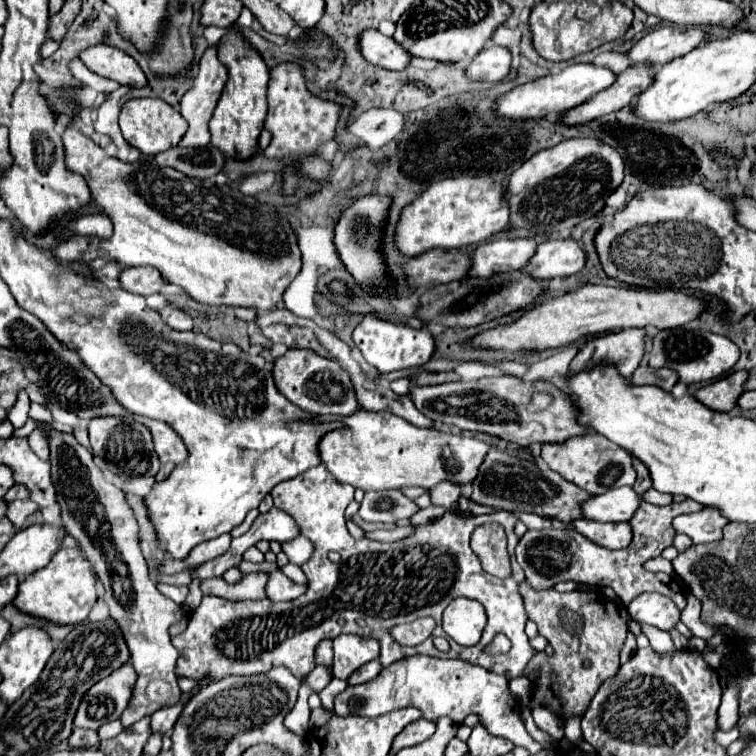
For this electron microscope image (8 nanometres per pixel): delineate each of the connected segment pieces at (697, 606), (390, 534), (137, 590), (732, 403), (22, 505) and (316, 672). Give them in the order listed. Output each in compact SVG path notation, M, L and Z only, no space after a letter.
M689 593L686 595L686 599L687 604L681 612L680 620L691 630L694 636L705 641L709 640L718 632L718 629L703 623L701 620L702 605L694 595Z
M413 525L409 527L395 527L395 529L381 529L381 531L371 531L365 537L367 539L375 539L375 541L399 541L403 537L407 537L411 533L411 529L415 529Z
M59 431L49 435L49 447L51 477L57 489L63 525L67 533L79 541L81 551L93 563L93 569L105 587L105 601L111 609L111 617L119 623L133 655L137 683L133 697L121 717L121 725L131 727L141 717L153 715L159 707L173 705L181 697L175 675L175 661L179 653L175 647L171 647L167 629L181 619L183 607L157 591L139 547L139 525L133 509L129 507L121 489L105 483L103 471L95 463L91 451L79 445L73 435Z
M737 371L723 379L711 381L707 387L701 387L695 397L715 411L731 411L737 407L737 399L743 393L743 383L747 381L749 371Z
M16 499L8 504L6 517L13 523L16 528L23 528L28 524L28 516L38 509L39 505L29 499Z
M317 665L309 675L307 675L307 683L313 687L315 693L319 693L329 681L333 679L333 671L327 665Z

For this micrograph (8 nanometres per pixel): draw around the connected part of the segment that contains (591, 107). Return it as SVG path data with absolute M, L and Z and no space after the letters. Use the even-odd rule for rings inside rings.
M635 63L627 67L623 73L619 73L617 81L607 91L601 91L587 103L567 111L563 119L567 119L567 125L575 125L575 123L585 123L595 117L619 111L631 105L631 101L635 101L643 93L643 89L651 85L651 79L655 79L653 75L655 75L653 67L643 67L643 63L641 65Z

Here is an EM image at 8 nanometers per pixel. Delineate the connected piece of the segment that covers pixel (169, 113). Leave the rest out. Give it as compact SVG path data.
M131 99L121 107L119 127L123 139L131 147L139 149L143 155L157 155L175 147L181 141L181 135L187 131L187 121L181 117L179 111L175 111L161 99Z

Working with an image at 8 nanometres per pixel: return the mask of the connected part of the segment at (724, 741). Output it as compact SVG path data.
M735 725L731 731L717 731L715 735L717 735L717 737L715 737L715 741L719 741L719 745L729 747L735 739L739 739L739 727Z

